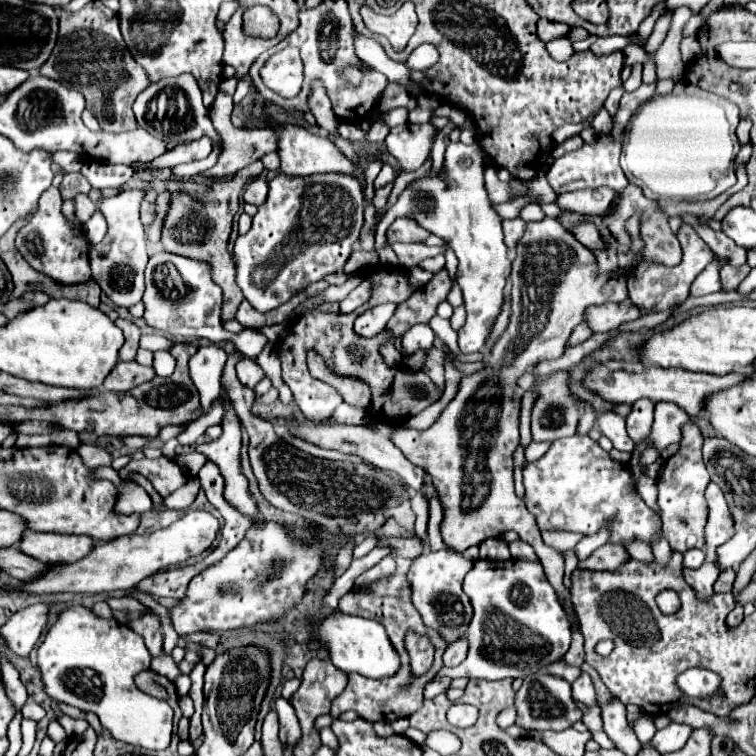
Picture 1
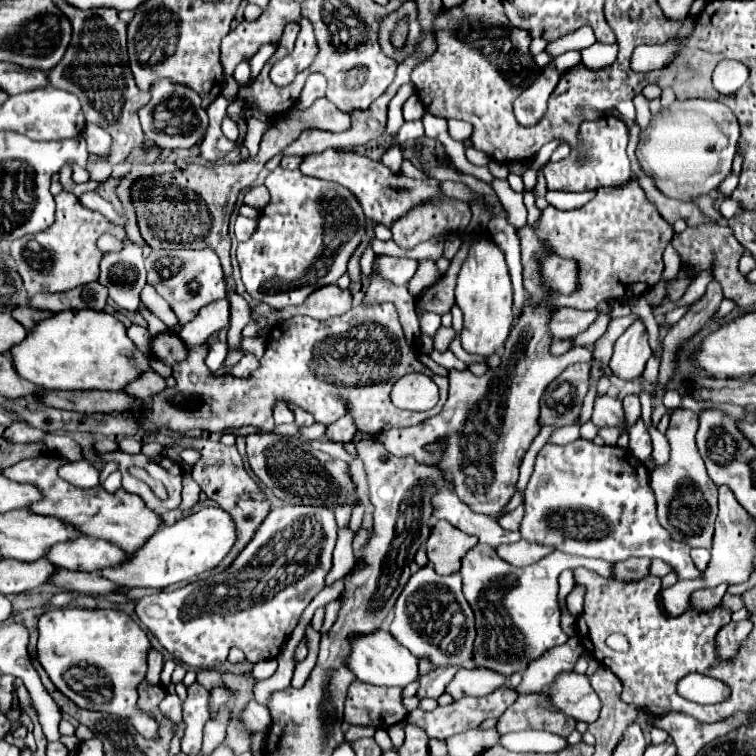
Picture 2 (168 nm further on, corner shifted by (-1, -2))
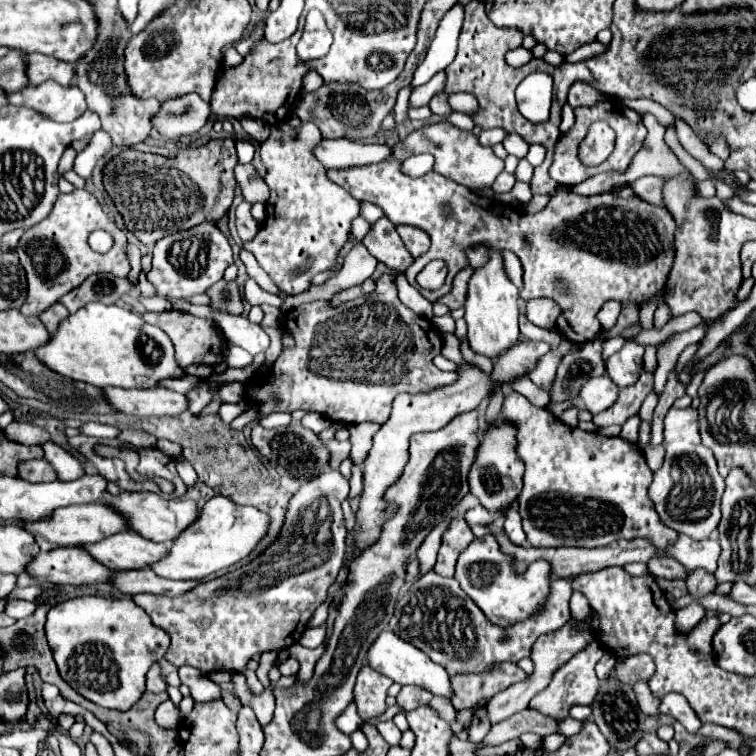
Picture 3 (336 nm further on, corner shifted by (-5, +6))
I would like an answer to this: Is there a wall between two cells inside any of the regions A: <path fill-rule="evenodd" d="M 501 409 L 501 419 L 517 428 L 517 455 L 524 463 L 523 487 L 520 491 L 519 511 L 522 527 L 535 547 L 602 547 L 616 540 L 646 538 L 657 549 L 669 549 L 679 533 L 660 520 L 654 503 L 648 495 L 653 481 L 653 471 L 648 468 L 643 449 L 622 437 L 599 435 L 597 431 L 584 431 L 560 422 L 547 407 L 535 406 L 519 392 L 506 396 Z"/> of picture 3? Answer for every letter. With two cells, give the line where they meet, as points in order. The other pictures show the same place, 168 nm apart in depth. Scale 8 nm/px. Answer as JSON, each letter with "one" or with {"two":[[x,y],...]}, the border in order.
{"A":"one"}

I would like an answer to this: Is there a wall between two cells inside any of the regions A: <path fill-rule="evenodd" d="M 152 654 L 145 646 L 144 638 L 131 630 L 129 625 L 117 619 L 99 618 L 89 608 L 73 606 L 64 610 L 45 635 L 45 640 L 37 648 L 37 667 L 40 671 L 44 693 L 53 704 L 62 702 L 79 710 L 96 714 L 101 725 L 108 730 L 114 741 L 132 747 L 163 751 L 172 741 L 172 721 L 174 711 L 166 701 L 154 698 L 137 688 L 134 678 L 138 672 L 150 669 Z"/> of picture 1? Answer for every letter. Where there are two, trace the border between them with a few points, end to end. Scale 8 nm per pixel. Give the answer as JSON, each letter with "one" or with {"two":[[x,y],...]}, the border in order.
{"A":"one"}

